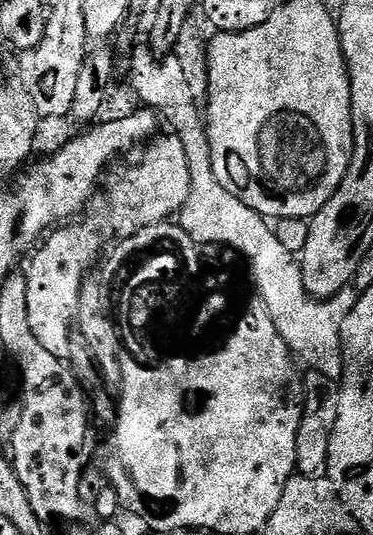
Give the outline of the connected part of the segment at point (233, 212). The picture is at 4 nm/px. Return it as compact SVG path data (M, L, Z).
M150 48L144 50L136 49L130 55L131 61L131 86L135 89L135 94L140 98L142 105L147 108L154 108L160 115L163 114L171 121L170 129L185 144L185 156L191 161L191 183L189 184L189 196L185 204L179 209L177 215L178 225L193 236L194 242L208 244L212 242L231 242L234 246L243 247L247 254L255 262L255 274L258 275L259 284L263 287L263 292L267 296L267 301L271 305L273 313L273 324L277 324L277 332L281 340L290 348L292 355L304 367L323 372L336 380L343 377L343 325L349 316L349 312L355 307L357 297L354 289L342 290L340 294L335 294L332 298L322 300L311 297L303 283L303 268L297 261L296 255L285 252L285 247L277 240L274 229L269 225L268 219L258 214L253 208L249 208L237 196L225 192L217 180L217 176L211 167L211 145L207 135L207 124L204 115L195 107L195 98L191 95L191 86L187 83L187 70L183 67L183 62L176 56L163 56L156 54Z

